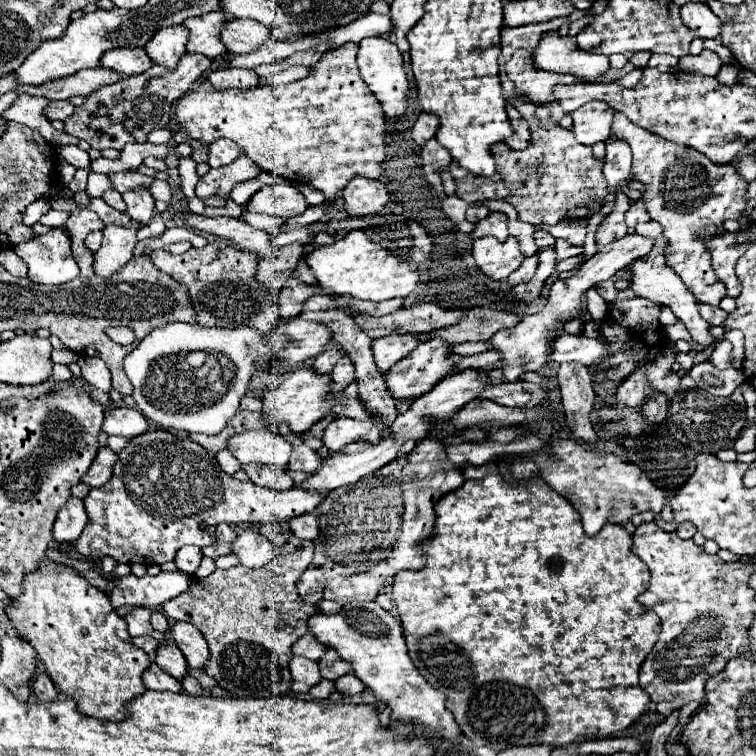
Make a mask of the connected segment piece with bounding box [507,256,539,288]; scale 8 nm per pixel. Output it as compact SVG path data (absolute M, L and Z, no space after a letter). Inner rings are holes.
M537 256L525 258L525 260L523 260L523 264L513 272L513 276L509 276L509 278L507 278L507 284L513 288L513 286L517 286L517 284L521 284L521 282L529 282L529 280L533 278L533 274L535 274L537 264L539 264Z

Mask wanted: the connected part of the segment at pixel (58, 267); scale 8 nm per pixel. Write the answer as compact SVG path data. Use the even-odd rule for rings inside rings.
M53 228L45 236L35 236L25 244L17 244L13 250L27 262L29 280L37 284L65 284L79 272L71 258L71 242L59 228Z

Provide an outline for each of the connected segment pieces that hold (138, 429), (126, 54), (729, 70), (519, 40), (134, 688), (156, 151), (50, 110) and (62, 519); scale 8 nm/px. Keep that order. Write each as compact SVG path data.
M117 406L111 408L109 412L105 412L105 420L103 420L103 430L107 434L115 434L115 436L139 436L147 430L147 420L139 410L127 408L127 406Z
M113 48L105 52L105 56L101 56L99 66L121 72L125 76L133 76L145 72L149 66L153 66L153 62L143 48Z
M737 64L733 66L723 66L721 72L717 74L717 80L721 80L723 84L737 84L737 74L741 72L741 68Z
M575 10L573 14L569 14L567 18L551 18L547 22L539 22L539 24L525 24L519 28L503 28L501 32L501 44L503 44L503 56L511 56L517 48L531 48L535 50L541 36L553 30L559 30L563 24L569 24L581 16L585 16L587 12Z
M45 558L35 572L25 576L23 594L19 596L19 600L13 602L11 608L7 608L7 616L17 626L19 636L35 648L39 662L43 664L47 676L53 680L57 690L67 698L75 700L77 710L81 714L105 718L111 722L121 722L129 716L125 706L127 702L145 692L141 674L145 672L145 668L149 668L151 658L147 656L147 652L135 648L129 642L131 636L127 632L127 624L123 618L117 616L105 592L91 586L83 576L75 572L75 568L55 564L49 558Z
M175 132L173 142L171 144L127 144L121 152L119 160L107 160L107 158L99 158L99 160L91 160L91 170L93 172L125 172L125 170L135 170L137 166L143 164L146 157L154 156L156 158L167 158L167 154L171 152L171 148L175 148L181 142L189 142L189 136L185 136L185 132Z
M51 100L45 106L45 116L51 122L53 120L65 120L65 118L69 118L73 114L73 110L75 110L75 106L71 102L67 102L67 100Z
M69 498L67 504L59 510L57 520L53 524L53 540L61 544L71 544L81 536L85 526L87 526L87 512L83 508L83 500Z

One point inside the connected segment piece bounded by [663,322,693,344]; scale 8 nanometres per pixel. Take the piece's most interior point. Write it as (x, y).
(676, 332)

